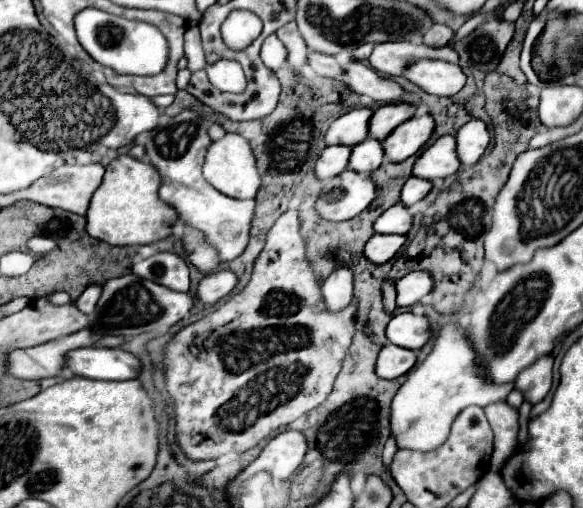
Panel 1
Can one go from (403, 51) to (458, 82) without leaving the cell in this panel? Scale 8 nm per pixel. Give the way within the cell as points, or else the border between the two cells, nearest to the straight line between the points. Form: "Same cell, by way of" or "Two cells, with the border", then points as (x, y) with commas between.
Two cells, with the border (404, 76), (404, 73), (412, 65), (419, 63), (419, 60), (431, 59), (444, 60), (445, 62), (452, 62), (453, 64), (459, 63)

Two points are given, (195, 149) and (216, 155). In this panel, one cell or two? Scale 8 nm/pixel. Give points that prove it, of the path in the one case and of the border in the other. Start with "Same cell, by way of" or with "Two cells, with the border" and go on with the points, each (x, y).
Two cells, with the border (214, 141), (207, 150), (202, 169), (205, 180), (210, 182), (213, 188), (216, 188), (221, 194), (229, 196), (229, 198), (255, 199)

